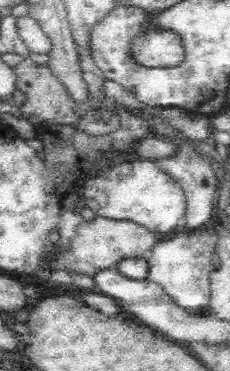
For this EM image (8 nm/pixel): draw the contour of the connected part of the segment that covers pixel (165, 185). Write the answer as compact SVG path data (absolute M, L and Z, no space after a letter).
M119 161L107 163L97 169L97 177L93 175L83 183L83 201L97 215L109 219L129 219L149 233L171 233L177 229L181 217L187 215L187 195L185 189L167 173L161 171L153 161Z

